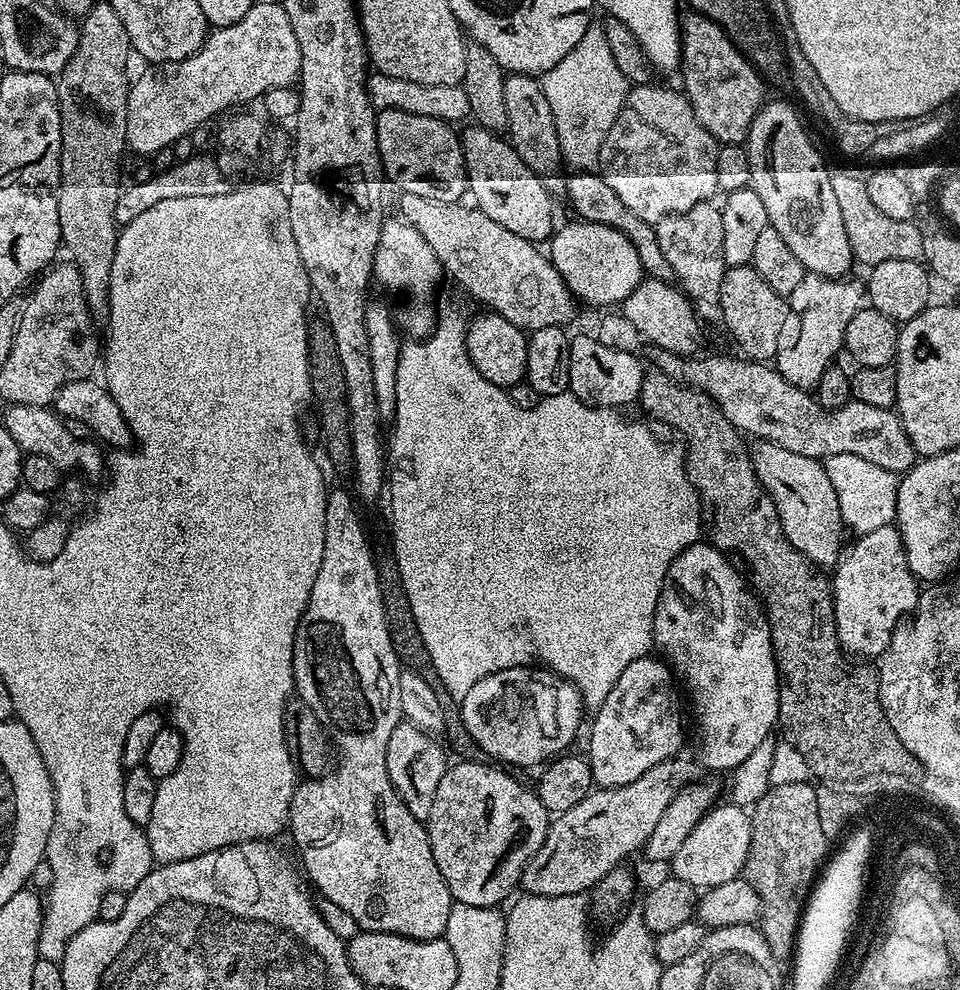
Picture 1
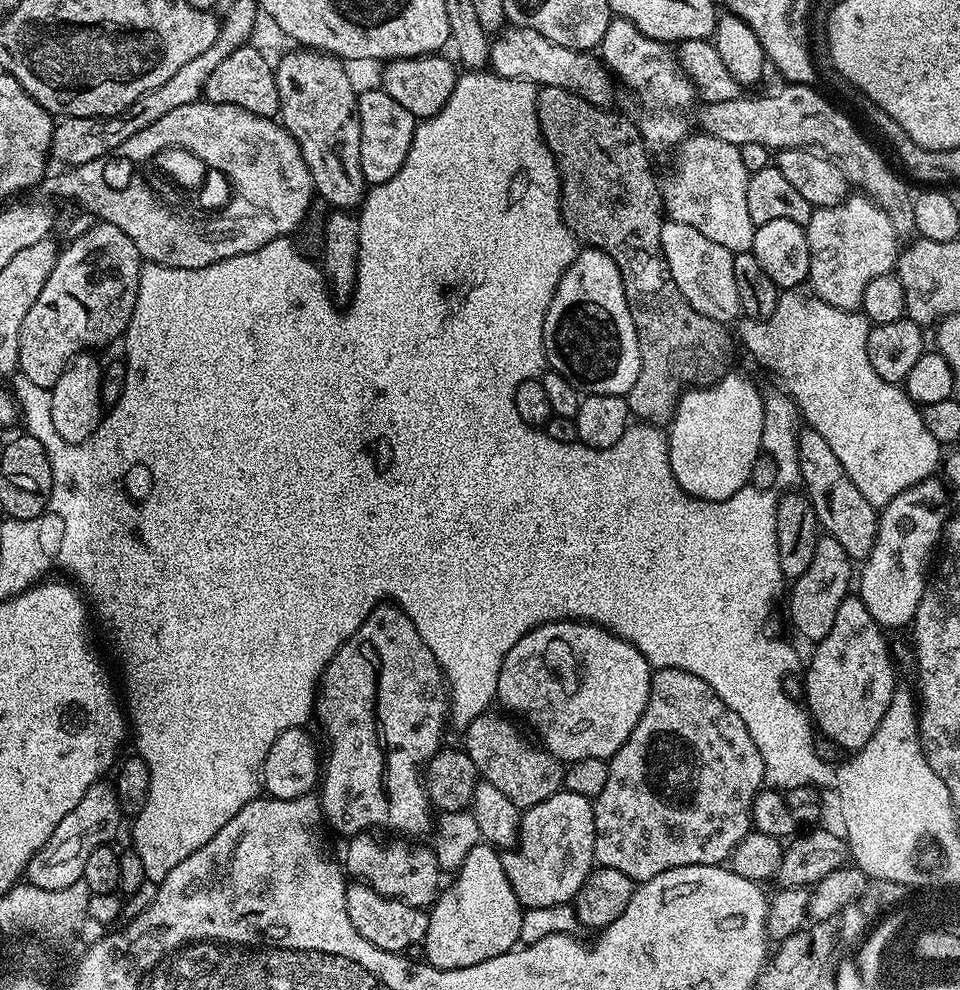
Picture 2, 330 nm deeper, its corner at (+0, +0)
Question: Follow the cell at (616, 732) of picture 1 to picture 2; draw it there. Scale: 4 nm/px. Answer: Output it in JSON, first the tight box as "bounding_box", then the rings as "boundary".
{"bounding_box":[594,668,765,882],"boundary":[[[658,668],[653,671],[652,685],[650,686],[650,698],[642,718],[638,718],[638,726],[634,726],[634,734],[626,738],[626,742],[608,761],[608,773],[606,774],[606,786],[602,794],[594,801],[594,854],[597,865],[610,870],[622,870],[626,878],[633,882],[643,882],[662,874],[666,870],[674,870],[678,866],[694,866],[695,864],[719,864],[723,865],[731,857],[732,852],[746,838],[748,832],[753,831],[752,807],[754,798],[765,787],[764,763],[762,754],[758,754],[758,746],[754,746],[754,738],[750,738],[750,730],[746,730],[746,722],[698,678],[698,674],[690,674],[681,668]]]}

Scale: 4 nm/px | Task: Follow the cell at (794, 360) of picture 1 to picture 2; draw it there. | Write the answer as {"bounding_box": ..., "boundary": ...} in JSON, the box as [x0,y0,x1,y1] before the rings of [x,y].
{"bounding_box":[806,194,898,312],"boundary":[[[863,194],[849,195],[838,206],[815,209],[806,226],[810,246],[807,283],[817,300],[847,312],[860,308],[862,294],[874,278],[887,276],[896,267],[898,237],[888,215]]]}

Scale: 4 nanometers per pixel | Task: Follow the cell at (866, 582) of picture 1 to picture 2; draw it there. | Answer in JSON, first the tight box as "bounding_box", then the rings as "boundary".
{"bounding_box":[802,594,898,748],"boundary":[[[850,594],[842,606],[838,606],[838,614],[834,614],[830,634],[815,645],[808,677],[802,680],[802,692],[808,695],[806,708],[819,735],[833,740],[840,748],[864,748],[874,730],[878,730],[886,706],[890,706],[898,673],[892,669],[894,656],[890,648],[888,652],[884,636],[885,629],[876,623],[870,610],[866,610],[859,595]]]}

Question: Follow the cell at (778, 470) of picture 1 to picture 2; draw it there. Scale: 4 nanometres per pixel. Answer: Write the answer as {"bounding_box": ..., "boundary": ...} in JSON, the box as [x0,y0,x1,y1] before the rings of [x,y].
{"bounding_box":[788,534,854,642],"boundary":[[[827,534],[821,535],[816,542],[814,562],[810,562],[806,574],[791,581],[792,597],[788,600],[788,616],[792,624],[811,642],[819,642],[830,634],[830,626],[834,626],[834,614],[838,614],[838,606],[850,595],[848,583],[854,580],[854,561],[842,550],[837,540]]]}

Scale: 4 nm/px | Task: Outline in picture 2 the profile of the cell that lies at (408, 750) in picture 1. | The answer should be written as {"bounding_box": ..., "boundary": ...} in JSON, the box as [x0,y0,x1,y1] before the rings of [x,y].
{"bounding_box":[342,831,442,909],"boundary":[[[371,831],[360,832],[347,841],[348,849],[345,850],[344,856],[342,855],[345,873],[353,881],[363,881],[378,894],[388,896],[392,900],[401,900],[415,908],[427,909],[435,904],[442,876],[435,851],[429,845],[427,848],[424,842],[405,842],[400,838],[388,838],[392,840],[383,844],[372,835]]]}

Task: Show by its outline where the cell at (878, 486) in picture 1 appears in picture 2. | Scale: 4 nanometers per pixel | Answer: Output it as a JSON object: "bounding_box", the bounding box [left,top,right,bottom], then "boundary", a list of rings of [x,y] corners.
{"bounding_box":[738,290,942,509],"boundary":[[[804,290],[781,291],[780,300],[776,304],[774,314],[770,314],[768,320],[741,319],[739,321],[739,324],[741,323],[740,336],[738,332],[739,343],[742,345],[743,351],[745,348],[754,359],[761,360],[766,367],[776,372],[777,378],[781,380],[779,383],[782,385],[783,391],[787,392],[796,401],[796,405],[800,407],[803,423],[813,428],[818,434],[822,434],[822,438],[826,438],[827,444],[830,445],[830,450],[834,450],[838,462],[842,462],[842,467],[846,469],[846,474],[850,474],[850,482],[854,482],[854,486],[858,486],[858,491],[862,493],[862,498],[866,498],[866,502],[873,504],[876,509],[883,509],[885,504],[889,504],[894,498],[898,498],[898,494],[902,494],[910,486],[937,475],[938,469],[942,464],[942,446],[936,441],[934,434],[930,434],[930,430],[926,430],[923,411],[913,404],[912,399],[908,397],[907,391],[899,384],[891,384],[882,378],[878,378],[878,373],[874,371],[874,366],[870,366],[870,354],[868,353],[870,321],[863,311],[853,310],[847,312],[817,300],[813,295],[810,295],[807,291],[805,292]]]}

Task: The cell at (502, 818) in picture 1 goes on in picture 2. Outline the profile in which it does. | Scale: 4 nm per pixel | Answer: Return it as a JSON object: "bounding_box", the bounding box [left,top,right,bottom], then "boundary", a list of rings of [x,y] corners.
{"bounding_box":[502,790,594,909],"boundary":[[[561,790],[546,798],[546,802],[538,802],[538,806],[523,809],[520,817],[520,834],[515,848],[505,851],[502,859],[506,878],[510,878],[510,886],[525,909],[545,908],[559,904],[571,905],[576,899],[578,890],[586,882],[586,878],[594,871],[594,810],[593,801],[582,798],[582,794],[574,794]]]}

